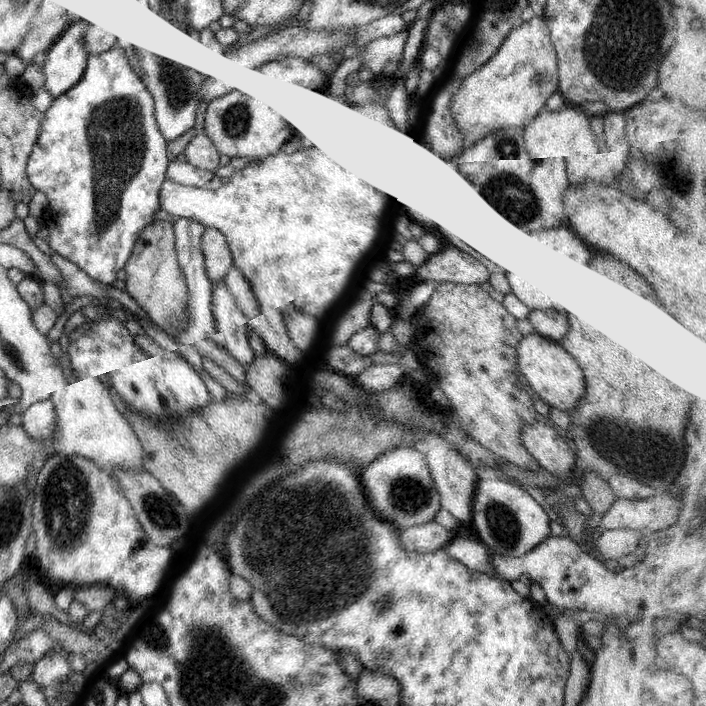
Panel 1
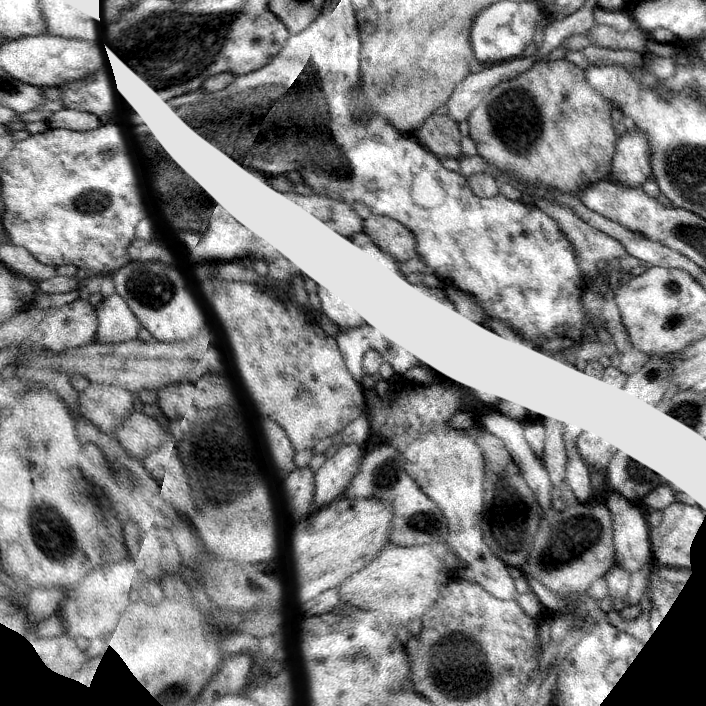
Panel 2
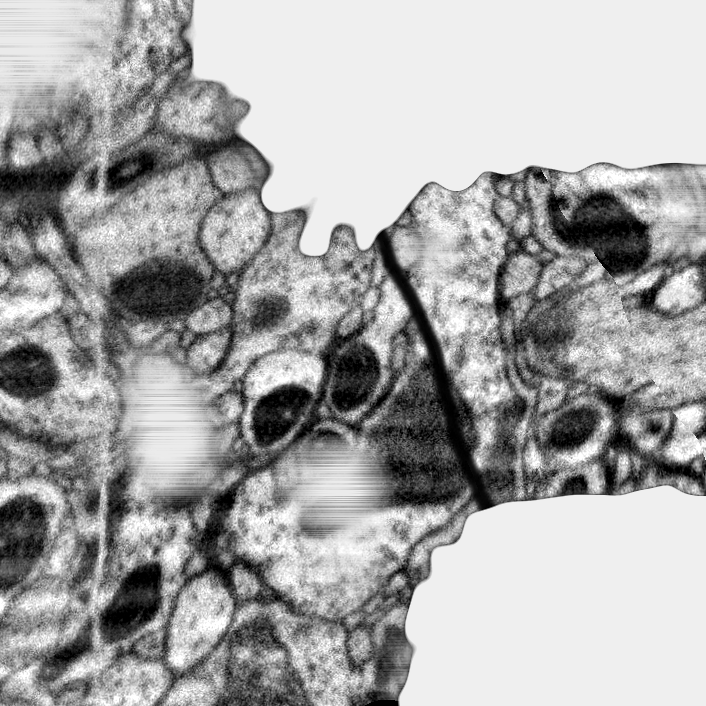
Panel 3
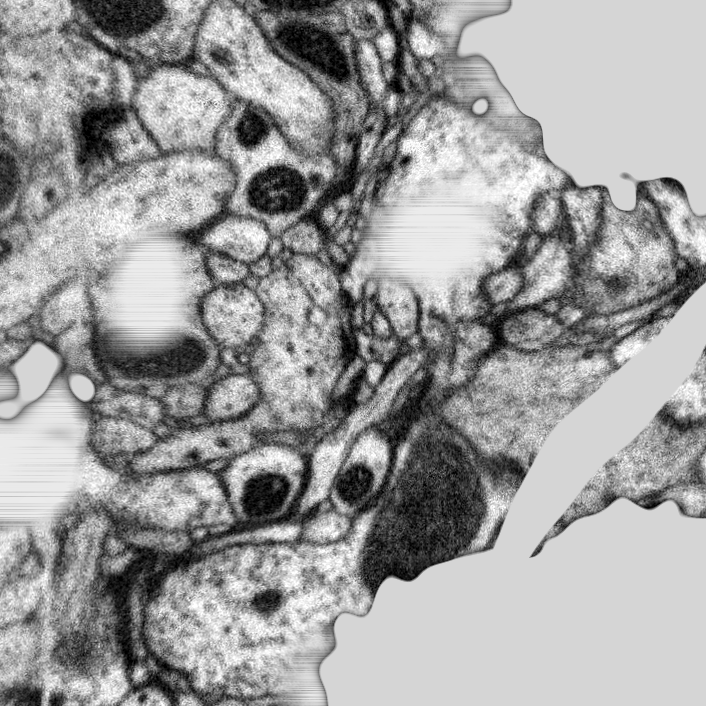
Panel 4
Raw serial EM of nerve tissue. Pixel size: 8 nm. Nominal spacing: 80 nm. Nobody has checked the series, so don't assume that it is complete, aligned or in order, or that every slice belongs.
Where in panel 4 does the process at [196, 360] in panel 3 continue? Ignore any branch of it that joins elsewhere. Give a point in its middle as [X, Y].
[231, 396]

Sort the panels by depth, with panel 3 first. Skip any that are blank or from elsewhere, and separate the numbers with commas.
3, 2, 4, 1

